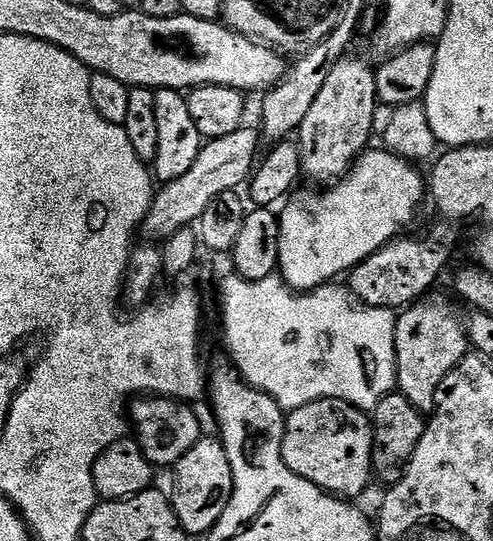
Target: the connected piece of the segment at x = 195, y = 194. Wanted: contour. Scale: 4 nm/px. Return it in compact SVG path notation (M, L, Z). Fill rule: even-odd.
M243 126L235 130L235 134L226 134L223 138L202 143L199 158L195 158L195 166L191 166L183 178L175 178L169 184L160 185L145 216L143 236L145 232L146 241L164 242L176 231L196 225L203 210L207 210L207 206L211 206L219 194L240 189L240 184L244 185L252 177L259 152L257 156L257 132L249 127Z

